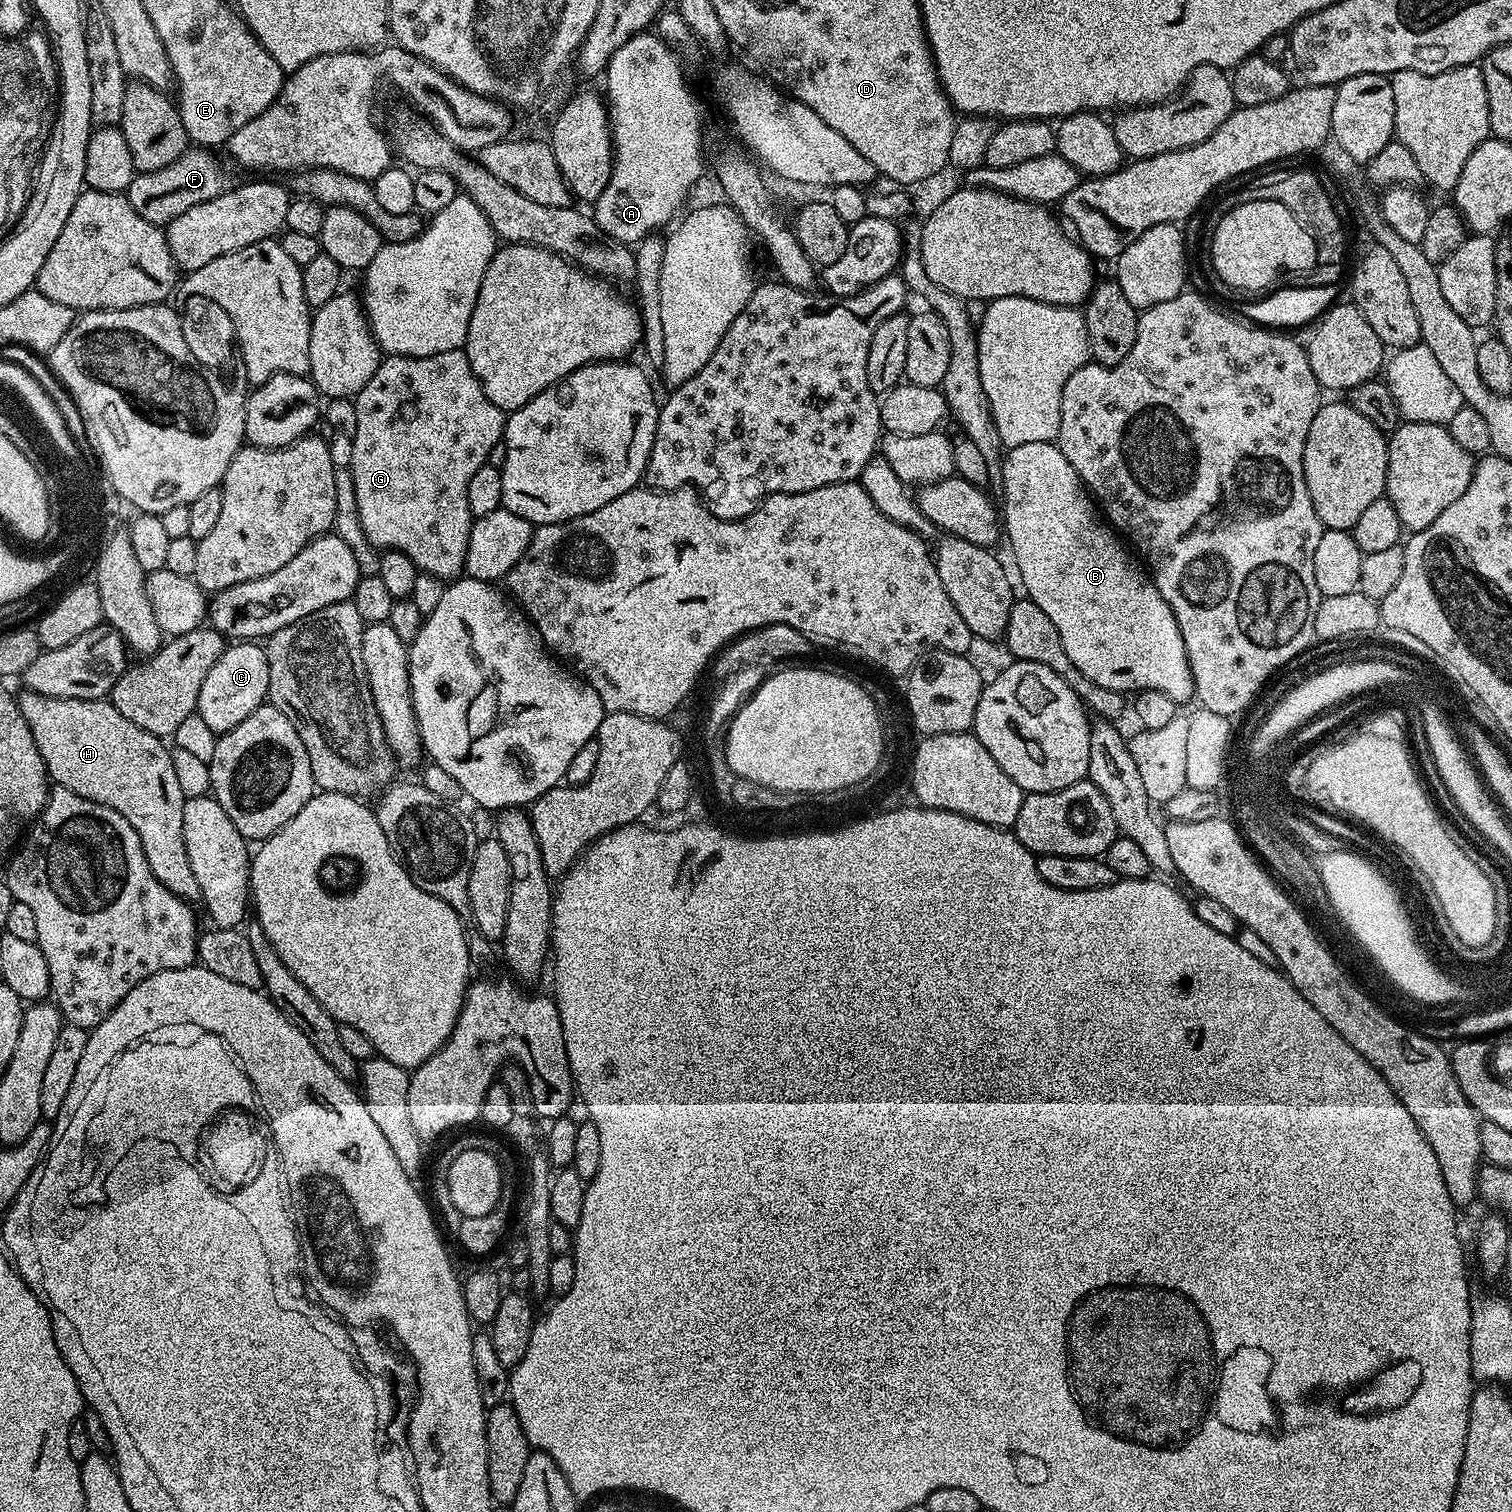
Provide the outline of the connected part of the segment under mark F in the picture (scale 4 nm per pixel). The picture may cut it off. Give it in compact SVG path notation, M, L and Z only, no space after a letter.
M192 146L162 170L137 172L126 193L130 206L134 206L134 210L138 210L142 218L146 218L146 222L166 226L174 218L178 218L178 214L190 210L190 206L218 198L233 187L234 180L220 169L220 160L212 152L215 151L204 146Z

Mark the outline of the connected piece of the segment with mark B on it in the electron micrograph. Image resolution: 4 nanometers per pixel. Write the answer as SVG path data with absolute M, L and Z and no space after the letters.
M1026 442L1026 446L1007 449L1006 455L1008 457L1004 460L1002 528L1006 533L1006 540L1008 536L1009 546L1012 547L1012 556L1016 559L1016 572L1020 575L1025 590L1028 591L1025 592L1027 599L1032 600L1038 606L1038 610L1042 610L1042 614L1050 618L1050 622L1054 622L1054 630L1058 630L1058 638L1062 638L1062 650L1066 650L1070 662L1074 662L1074 666L1078 666L1078 670L1082 670L1082 674L1086 674L1090 682L1098 682L1098 686L1106 686L1106 690L1125 694L1135 694L1142 690L1162 690L1162 694L1170 694L1170 698L1174 698L1177 702L1188 699L1191 701L1194 696L1192 671L1186 658L1186 646L1182 642L1182 630L1178 628L1178 622L1174 618L1174 610L1170 610L1166 598L1162 598L1162 594L1156 589L1156 583L1152 581L1151 575L1132 561L1133 553L1120 548L1121 537L1098 515L1093 497L1078 478L1074 466L1066 462L1066 454L1062 454L1059 446L1052 442Z

